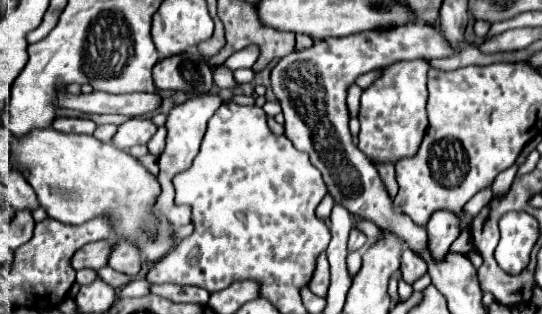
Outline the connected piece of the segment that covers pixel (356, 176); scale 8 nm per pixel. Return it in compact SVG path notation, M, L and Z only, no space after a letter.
M412 22L390 30L360 32L344 38L316 40L314 46L304 50L292 50L272 68L270 88L278 98L284 114L286 138L302 152L310 156L310 162L322 172L328 194L348 208L350 214L374 222L380 230L388 230L404 240L406 248L412 248L418 256L432 256L428 249L425 227L414 224L406 214L392 206L392 198L376 170L376 166L354 146L348 130L346 90L360 76L370 70L386 68L400 60L416 58L446 58L454 48L434 26L424 22Z

